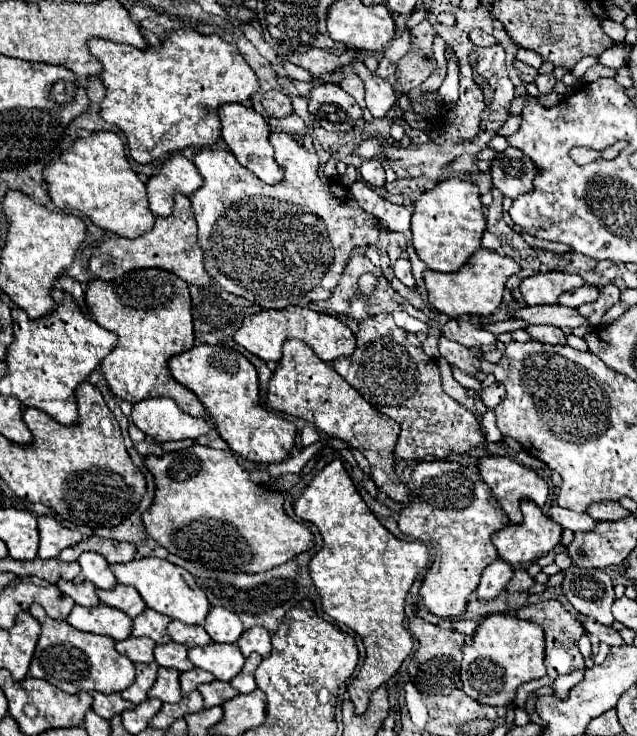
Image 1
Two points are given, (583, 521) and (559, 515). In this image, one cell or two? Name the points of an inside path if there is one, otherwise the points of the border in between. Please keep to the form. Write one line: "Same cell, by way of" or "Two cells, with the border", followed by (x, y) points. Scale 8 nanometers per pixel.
Same cell, by way of (571, 523)

